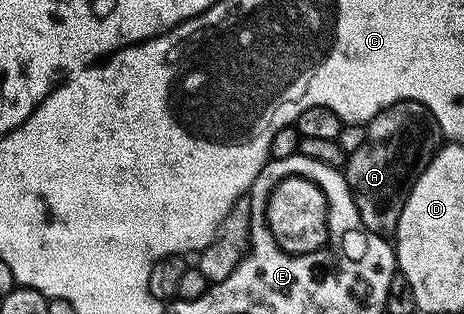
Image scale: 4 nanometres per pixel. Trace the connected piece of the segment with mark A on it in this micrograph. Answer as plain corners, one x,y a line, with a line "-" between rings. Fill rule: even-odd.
400,101
388,105
367,122
363,147
348,154
343,172
355,207
359,211
359,219
363,219
363,223
372,233
378,233
383,238
396,234
399,215
407,203
407,195
411,195
419,175
433,162
433,156
442,144
441,124
434,119
433,112
418,101

